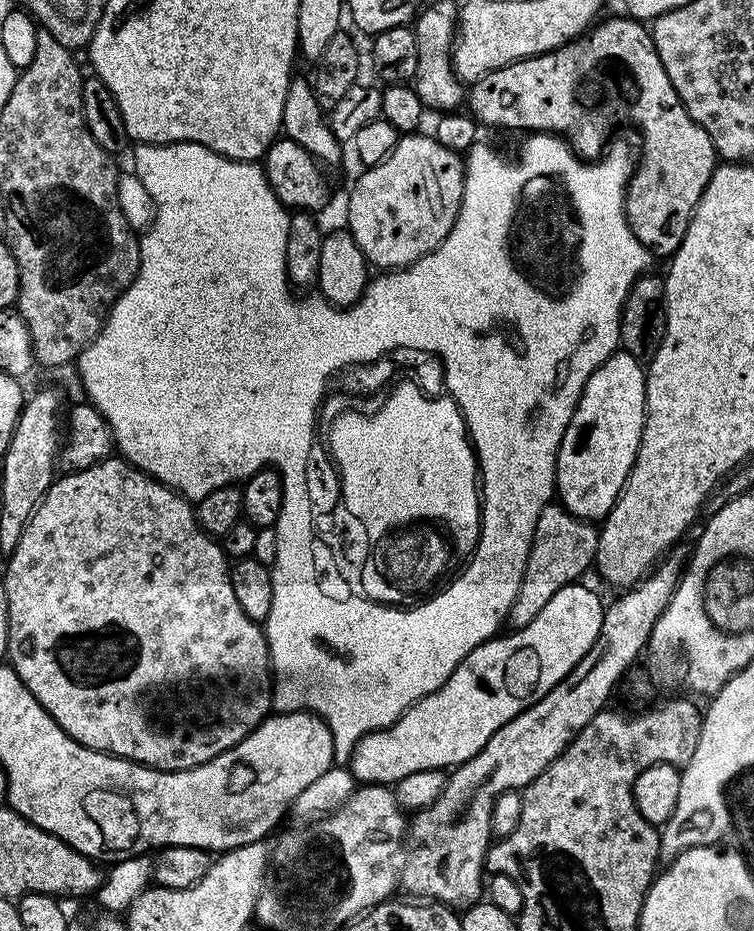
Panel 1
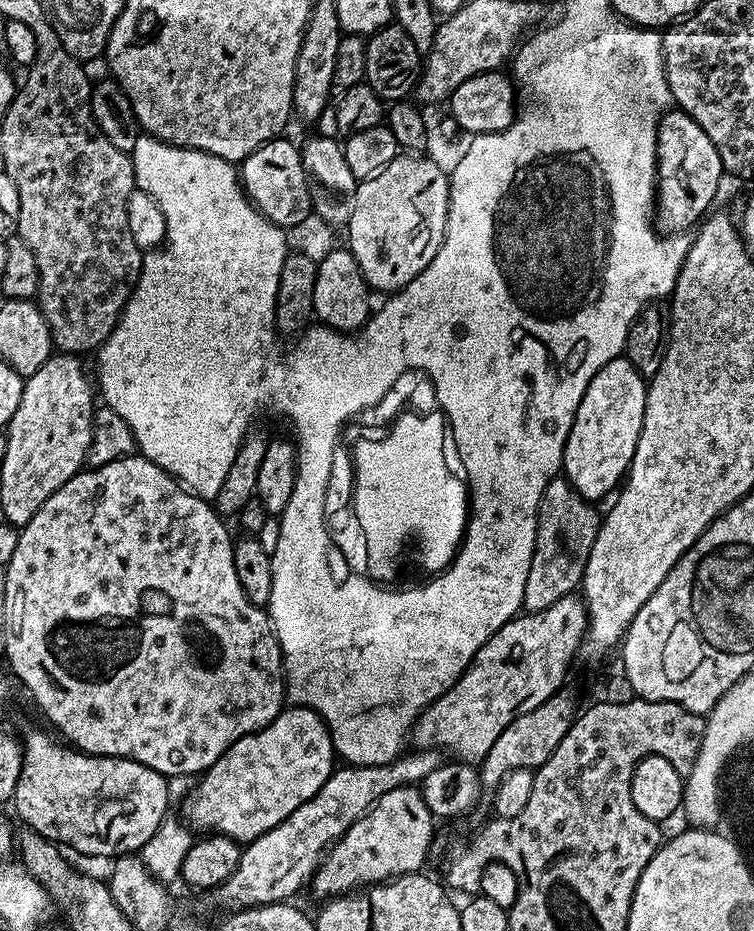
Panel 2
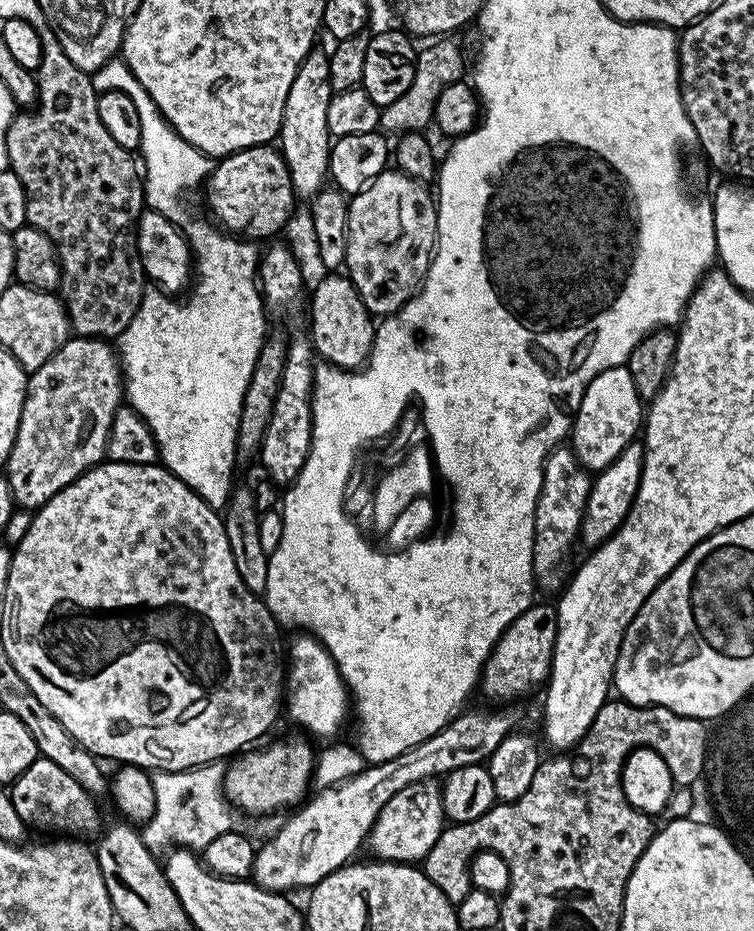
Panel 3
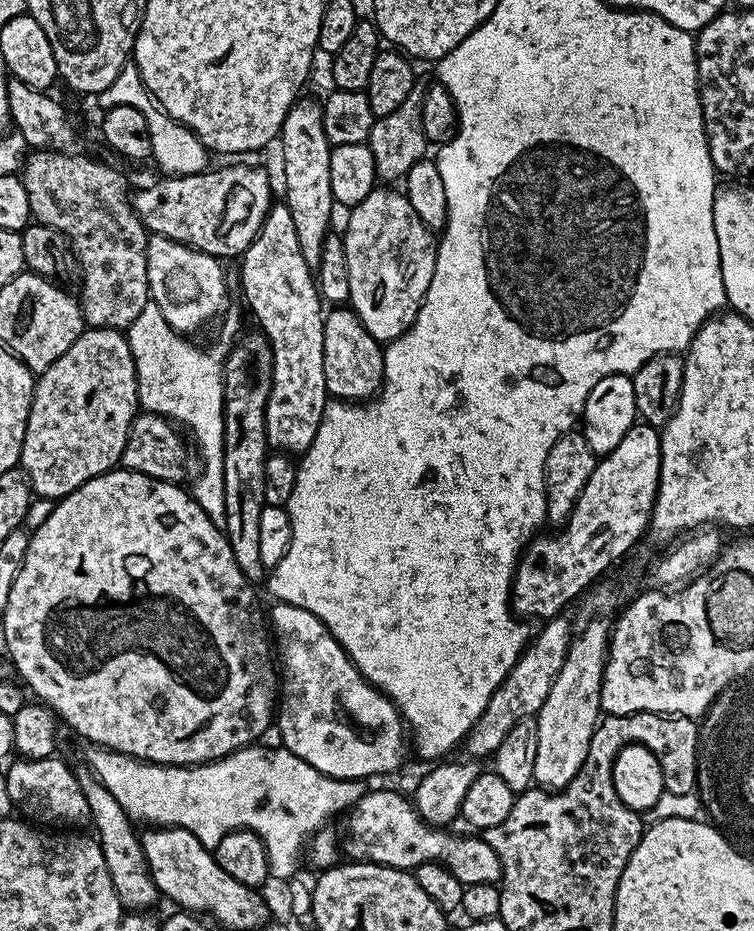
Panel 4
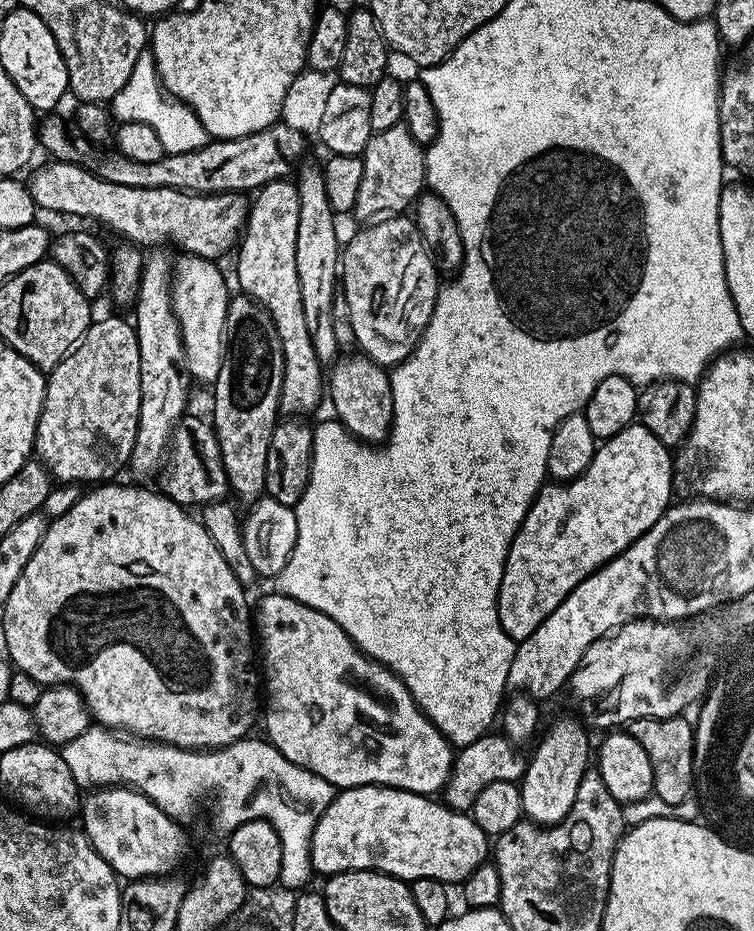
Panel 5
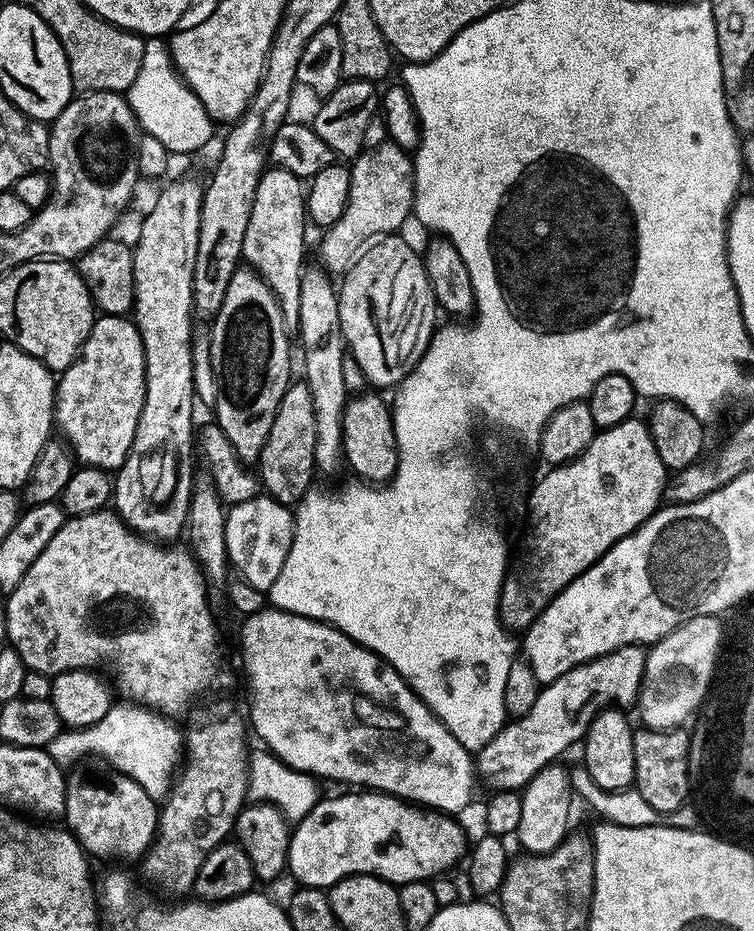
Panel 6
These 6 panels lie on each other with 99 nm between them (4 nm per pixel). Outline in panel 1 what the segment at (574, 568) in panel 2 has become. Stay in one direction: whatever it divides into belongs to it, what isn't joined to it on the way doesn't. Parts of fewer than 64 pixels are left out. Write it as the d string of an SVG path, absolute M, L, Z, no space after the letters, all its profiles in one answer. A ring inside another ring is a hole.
M549 502L542 514L538 514L538 526L534 526L524 581L508 612L507 623L517 629L534 622L534 618L538 618L540 611L546 607L546 602L550 602L562 586L577 583L583 577L580 575L593 567L599 541L600 533L595 523L579 520L559 503Z

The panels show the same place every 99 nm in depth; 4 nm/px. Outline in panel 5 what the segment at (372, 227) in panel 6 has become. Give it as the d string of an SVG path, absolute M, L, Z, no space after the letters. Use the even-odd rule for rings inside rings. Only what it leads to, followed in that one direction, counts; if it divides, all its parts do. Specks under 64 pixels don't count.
M403 122L390 126L390 130L373 132L362 153L362 186L358 186L355 215L372 222L389 214L407 213L426 188L424 153Z

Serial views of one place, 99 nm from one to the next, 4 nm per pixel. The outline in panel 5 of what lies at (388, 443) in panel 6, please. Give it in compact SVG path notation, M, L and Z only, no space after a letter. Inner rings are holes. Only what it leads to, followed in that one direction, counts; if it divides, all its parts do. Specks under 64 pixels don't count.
M344 354L331 365L326 376L326 396L332 399L335 419L343 424L352 436L357 436L366 444L380 446L392 431L394 398L392 397L392 378L385 365L376 364L363 354Z

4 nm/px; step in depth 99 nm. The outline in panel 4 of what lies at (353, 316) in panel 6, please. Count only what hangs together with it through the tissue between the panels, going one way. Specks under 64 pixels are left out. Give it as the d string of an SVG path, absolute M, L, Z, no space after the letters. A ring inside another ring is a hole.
M391 187L373 188L372 193L361 204L347 213L348 225L345 226L344 232L342 231L350 280L350 307L362 322L362 326L366 326L368 333L381 342L397 340L416 320L420 303L424 301L436 265L433 233L424 225L422 218L418 218L414 206L410 206L403 191L391 192L388 188Z

